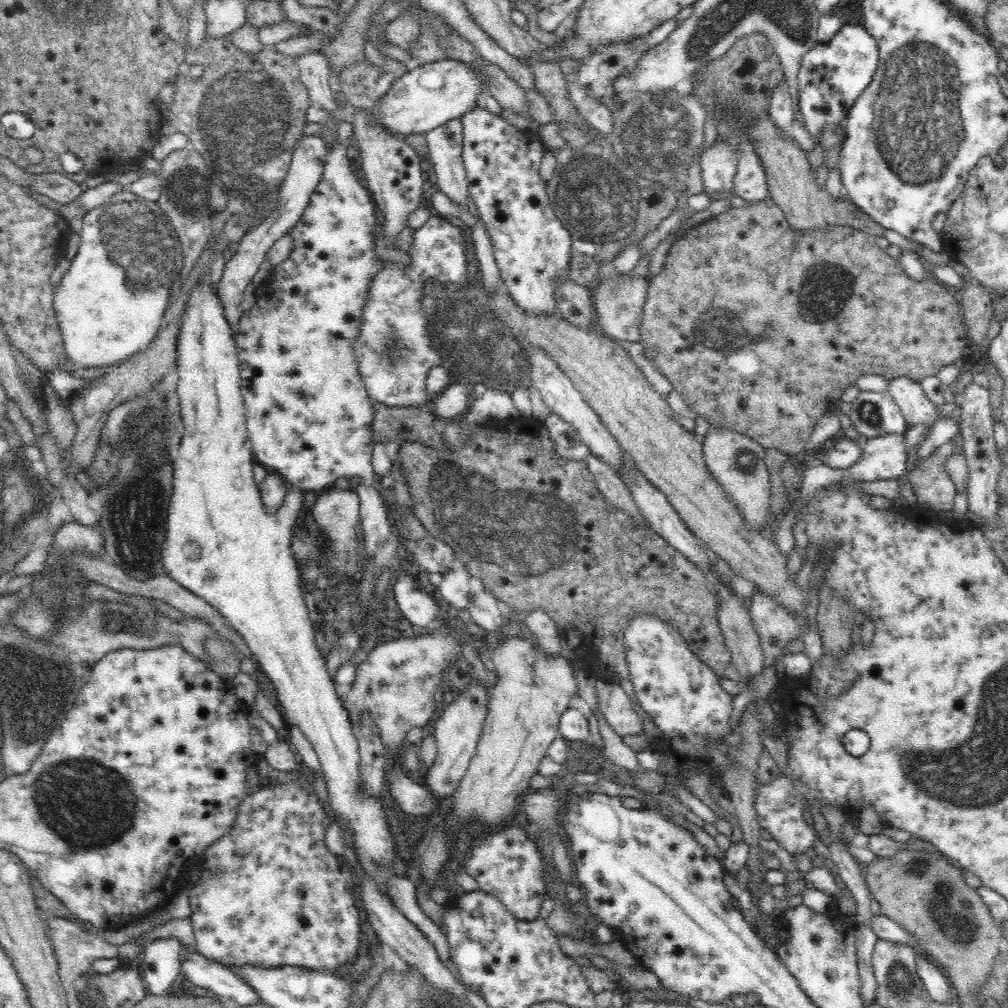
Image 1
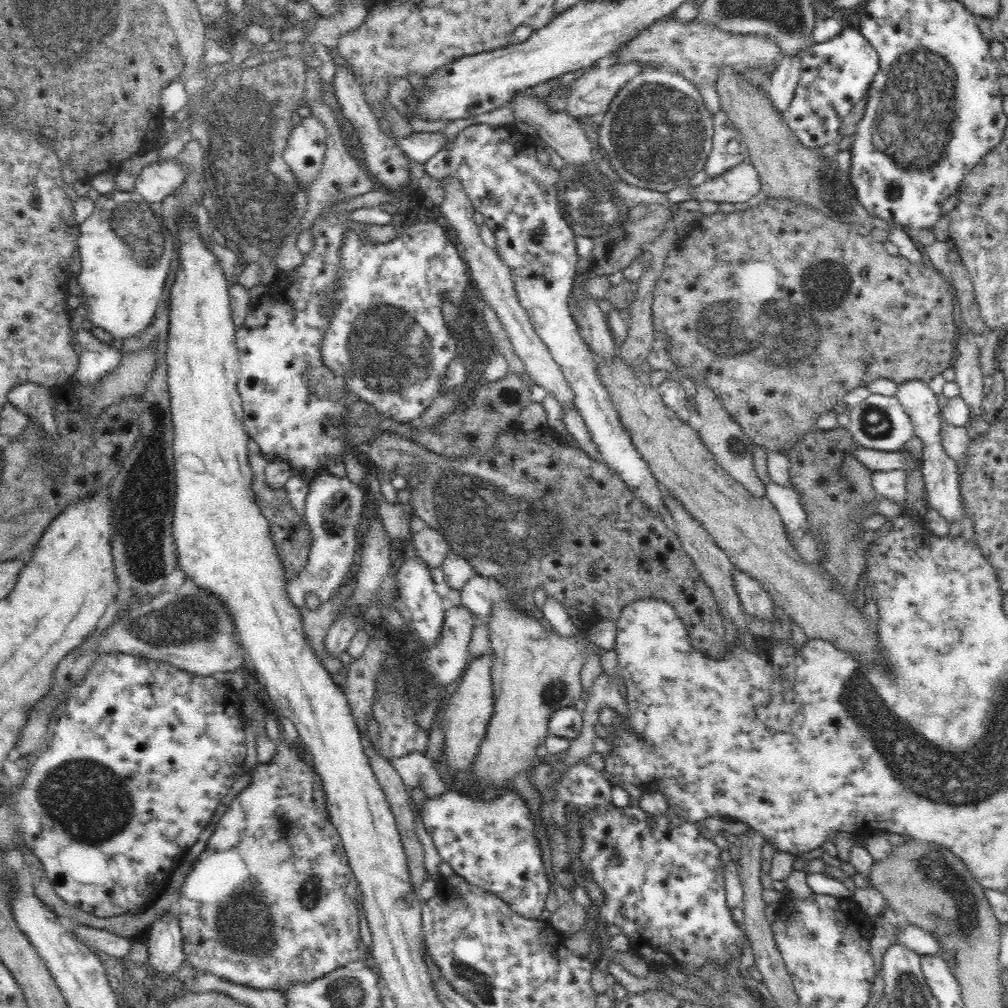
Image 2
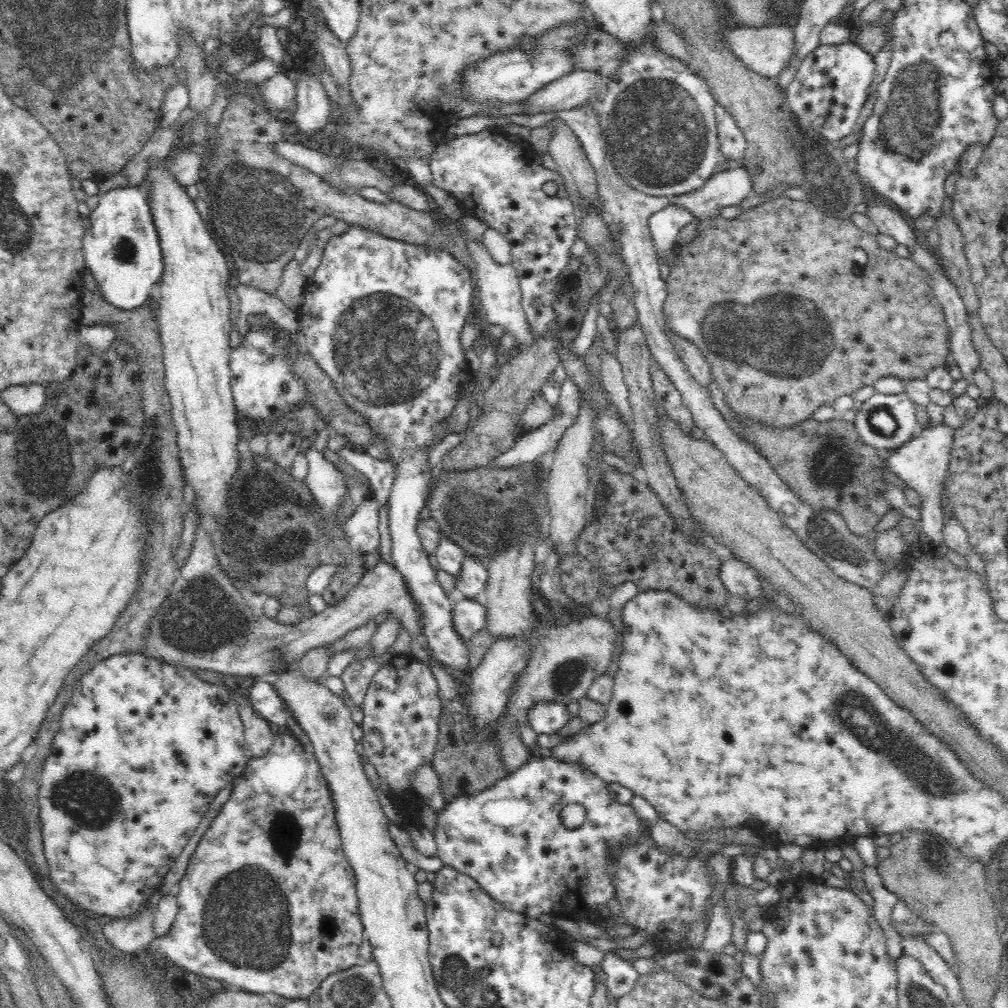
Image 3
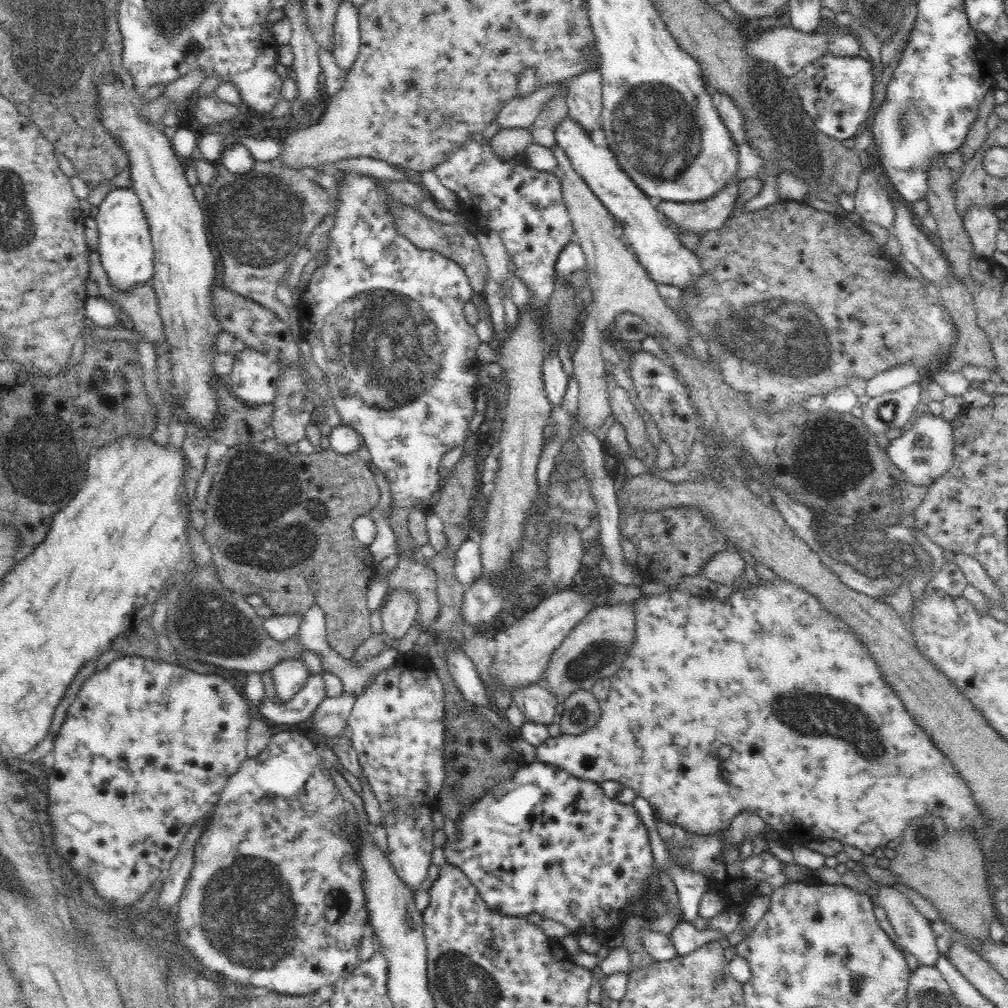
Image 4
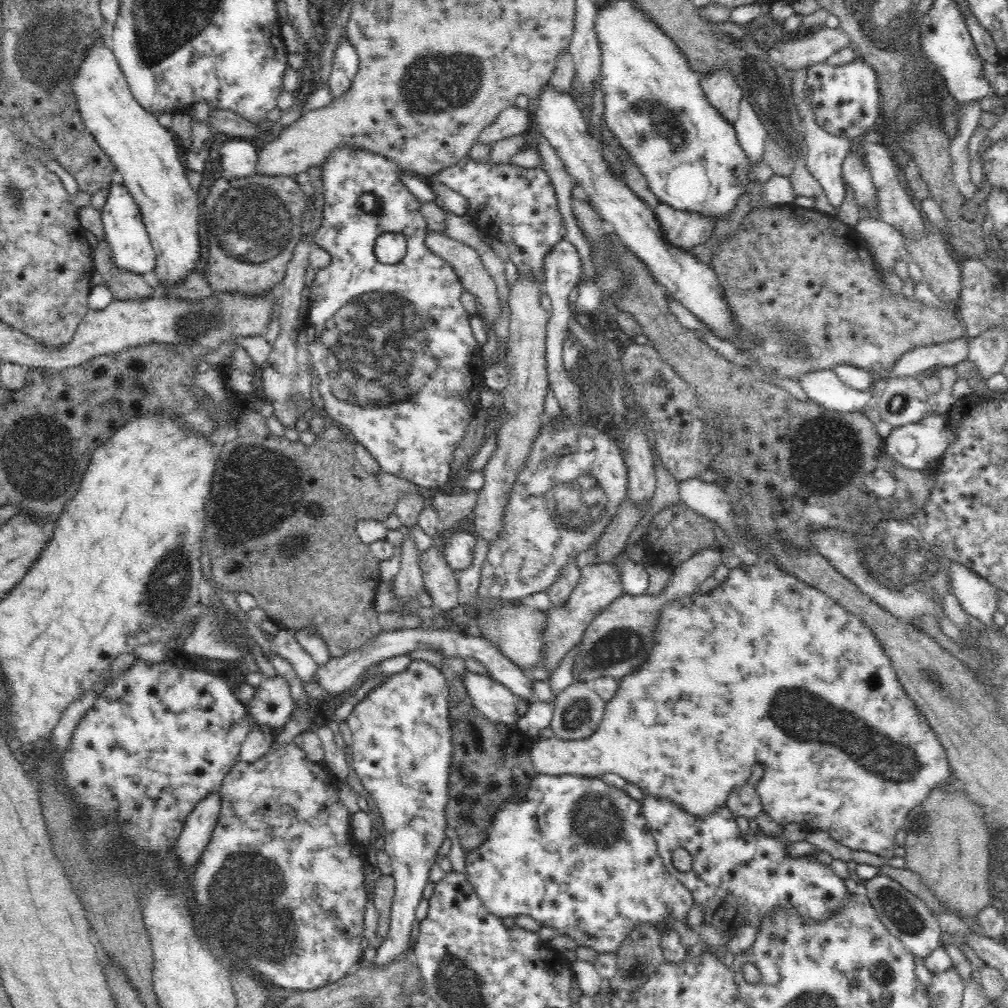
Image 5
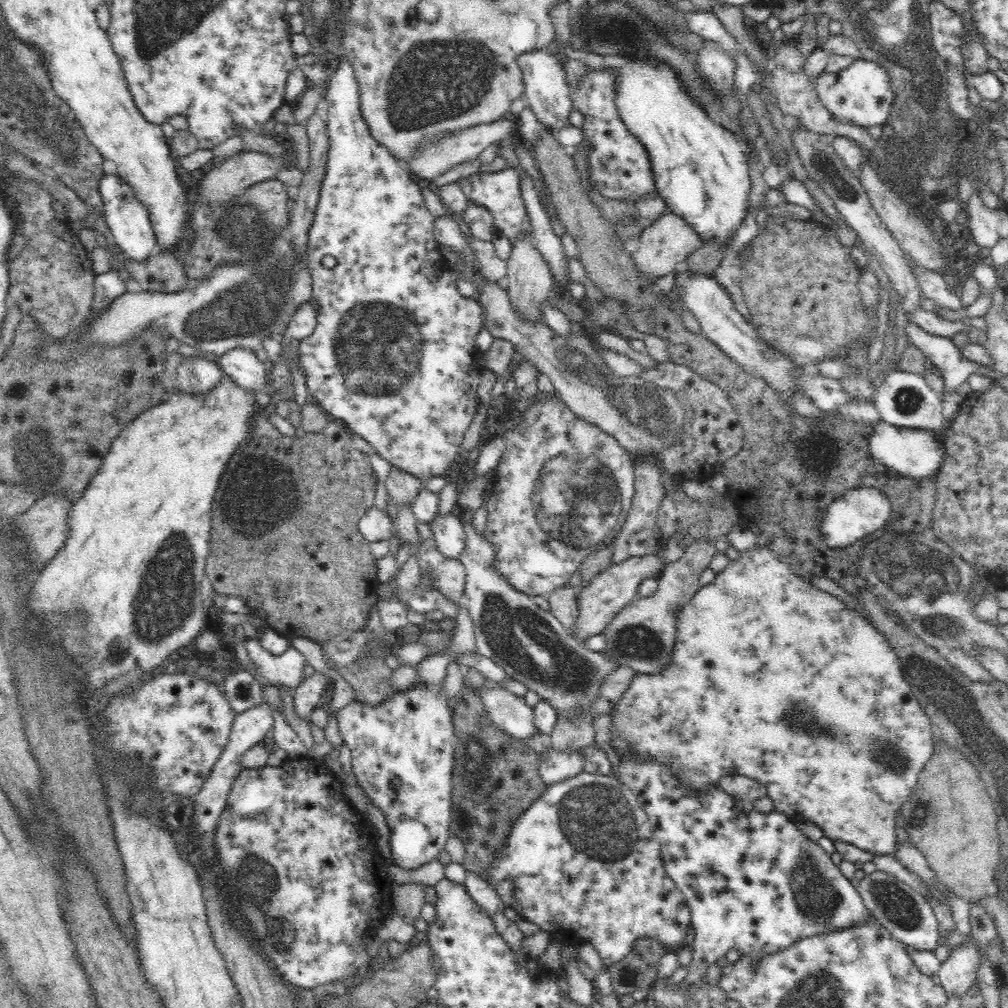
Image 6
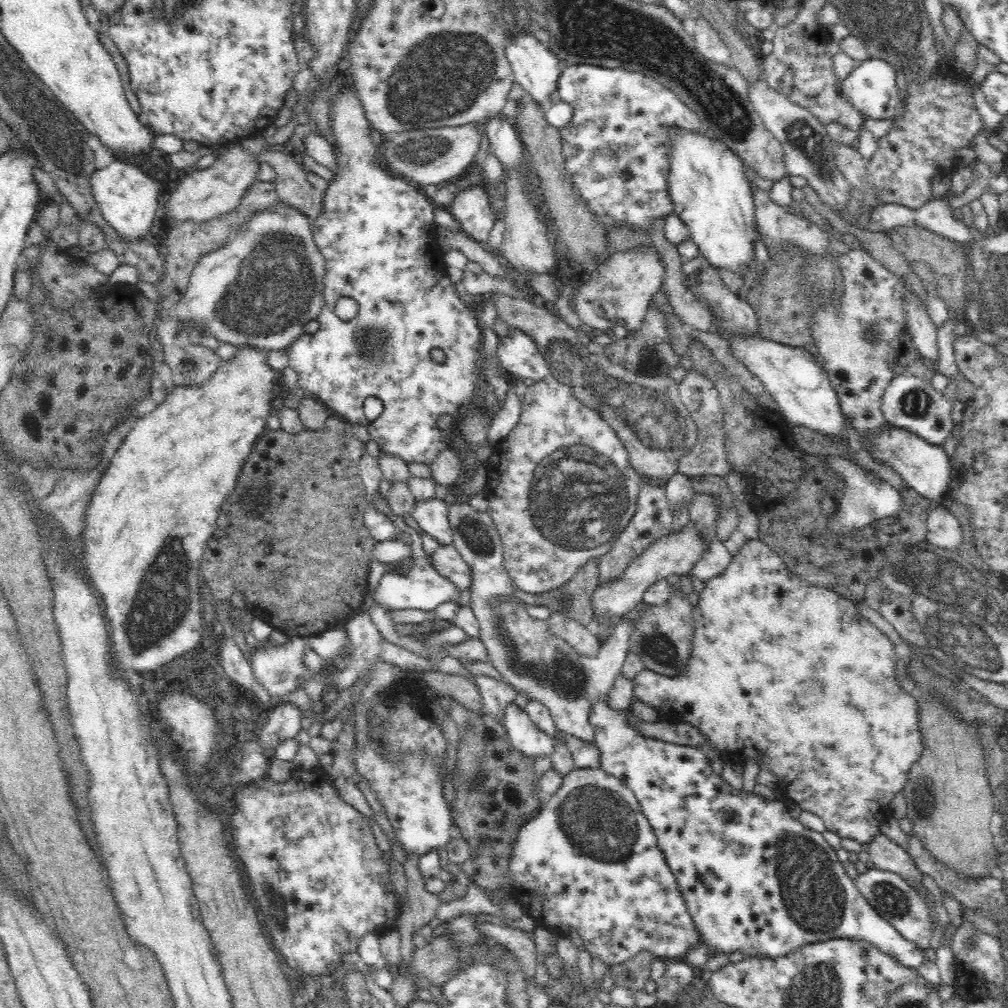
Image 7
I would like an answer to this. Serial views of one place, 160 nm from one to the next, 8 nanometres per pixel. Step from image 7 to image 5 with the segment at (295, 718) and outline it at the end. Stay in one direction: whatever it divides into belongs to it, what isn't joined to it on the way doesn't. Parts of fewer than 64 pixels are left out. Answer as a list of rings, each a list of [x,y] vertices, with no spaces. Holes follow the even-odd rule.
[[[402,628],[390,632],[382,630],[376,637],[364,644],[364,647],[351,651],[341,658],[330,658],[324,666],[318,668],[318,672],[314,676],[318,684],[326,690],[329,696],[338,695],[350,690],[352,685],[360,679],[364,672],[373,664],[396,657],[397,655],[409,654],[416,650],[429,650],[438,654],[442,653],[444,657],[460,657],[474,658],[482,662],[482,665],[488,669],[490,677],[498,682],[506,685],[514,696],[518,699],[527,699],[529,703],[536,701],[536,697],[532,695],[532,683],[526,674],[515,664],[502,655],[489,640],[482,637],[467,636],[456,628],[445,630],[443,628],[428,629],[424,628]]]

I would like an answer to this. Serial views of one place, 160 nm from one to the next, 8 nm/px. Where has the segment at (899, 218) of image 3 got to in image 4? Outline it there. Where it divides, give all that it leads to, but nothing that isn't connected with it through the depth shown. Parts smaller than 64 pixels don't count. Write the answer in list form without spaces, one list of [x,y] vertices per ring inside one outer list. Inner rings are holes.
[[[862,172],[858,180],[858,190],[854,194],[855,212],[864,221],[878,224],[892,230],[895,207],[887,190],[878,184],[872,172]]]

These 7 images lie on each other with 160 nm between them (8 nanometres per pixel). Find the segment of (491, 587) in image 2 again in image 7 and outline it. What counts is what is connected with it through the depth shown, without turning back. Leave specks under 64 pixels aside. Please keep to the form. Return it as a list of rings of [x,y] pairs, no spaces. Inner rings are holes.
[[[434,497],[430,500],[416,501],[411,510],[420,528],[440,545],[453,542],[453,530],[448,518],[449,505],[442,499]]]

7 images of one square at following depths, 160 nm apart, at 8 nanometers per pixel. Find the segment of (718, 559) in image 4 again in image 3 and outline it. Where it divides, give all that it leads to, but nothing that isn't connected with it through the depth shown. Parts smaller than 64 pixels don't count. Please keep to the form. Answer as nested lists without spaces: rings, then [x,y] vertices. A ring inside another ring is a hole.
[[[734,555],[719,566],[719,577],[728,591],[729,597],[746,601],[759,599],[762,594],[759,575],[752,565]]]

